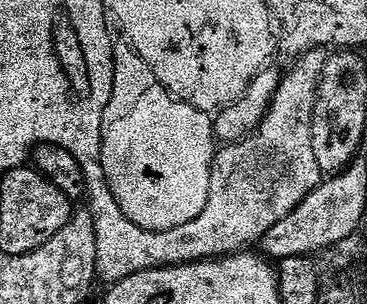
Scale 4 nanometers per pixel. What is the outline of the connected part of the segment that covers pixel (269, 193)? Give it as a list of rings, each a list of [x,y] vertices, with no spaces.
[[[316,47],[306,51],[310,52],[304,53],[302,61],[281,79],[270,110],[257,131],[249,138],[241,139],[221,149],[220,187],[204,210],[204,214],[200,214],[200,218],[188,222],[188,226],[180,226],[182,252],[134,252],[134,256],[122,256],[122,252],[118,252],[118,276],[127,280],[129,277],[126,272],[131,274],[142,272],[142,264],[156,264],[159,268],[168,268],[176,264],[195,264],[197,260],[232,256],[249,249],[261,242],[264,234],[268,234],[268,230],[272,230],[272,226],[276,226],[280,218],[288,218],[292,210],[296,210],[310,194],[317,190],[324,179],[324,173],[314,145],[314,115],[318,105],[318,88],[322,85],[328,52],[325,48]]]

